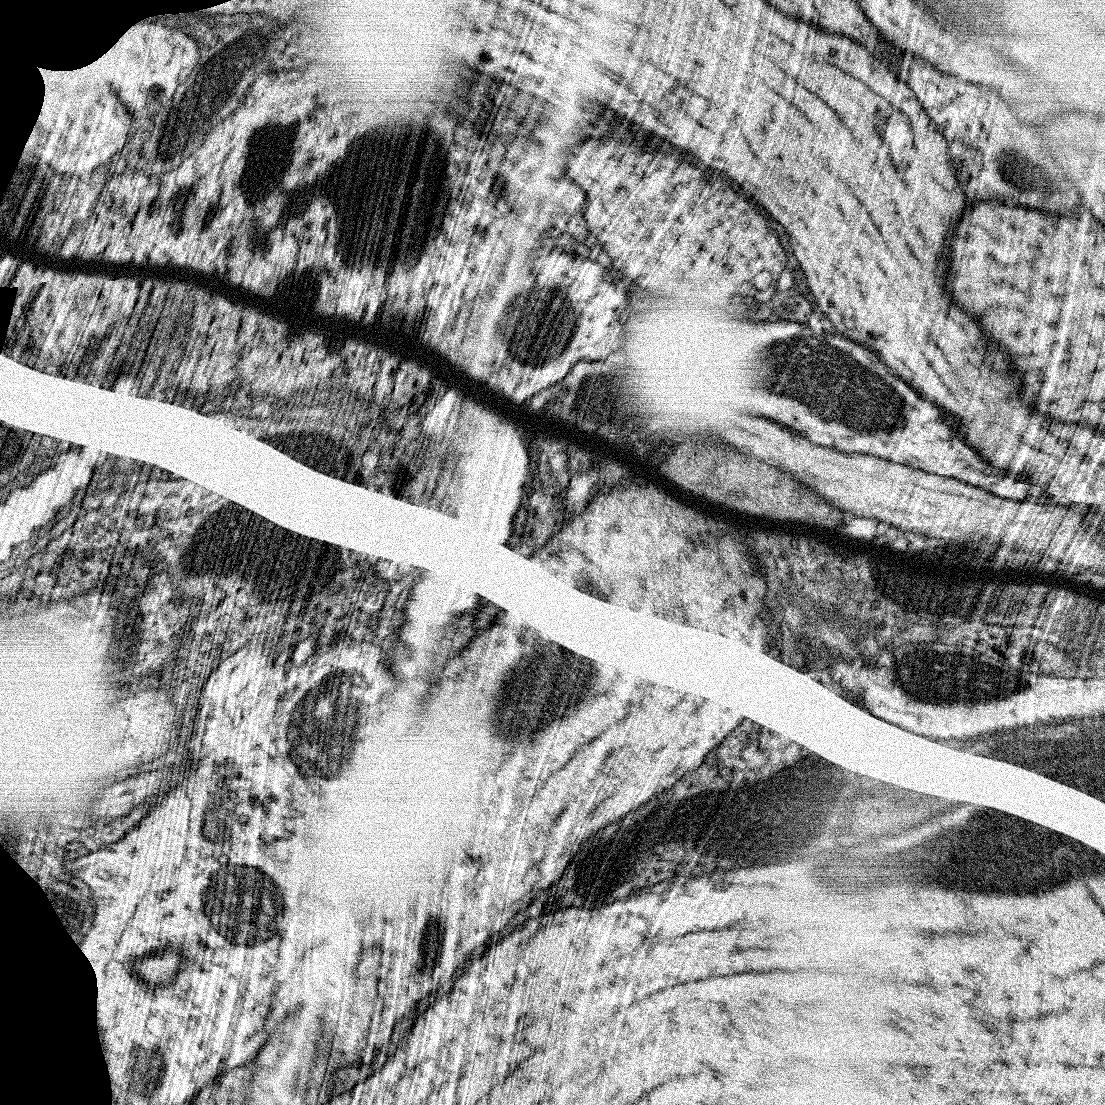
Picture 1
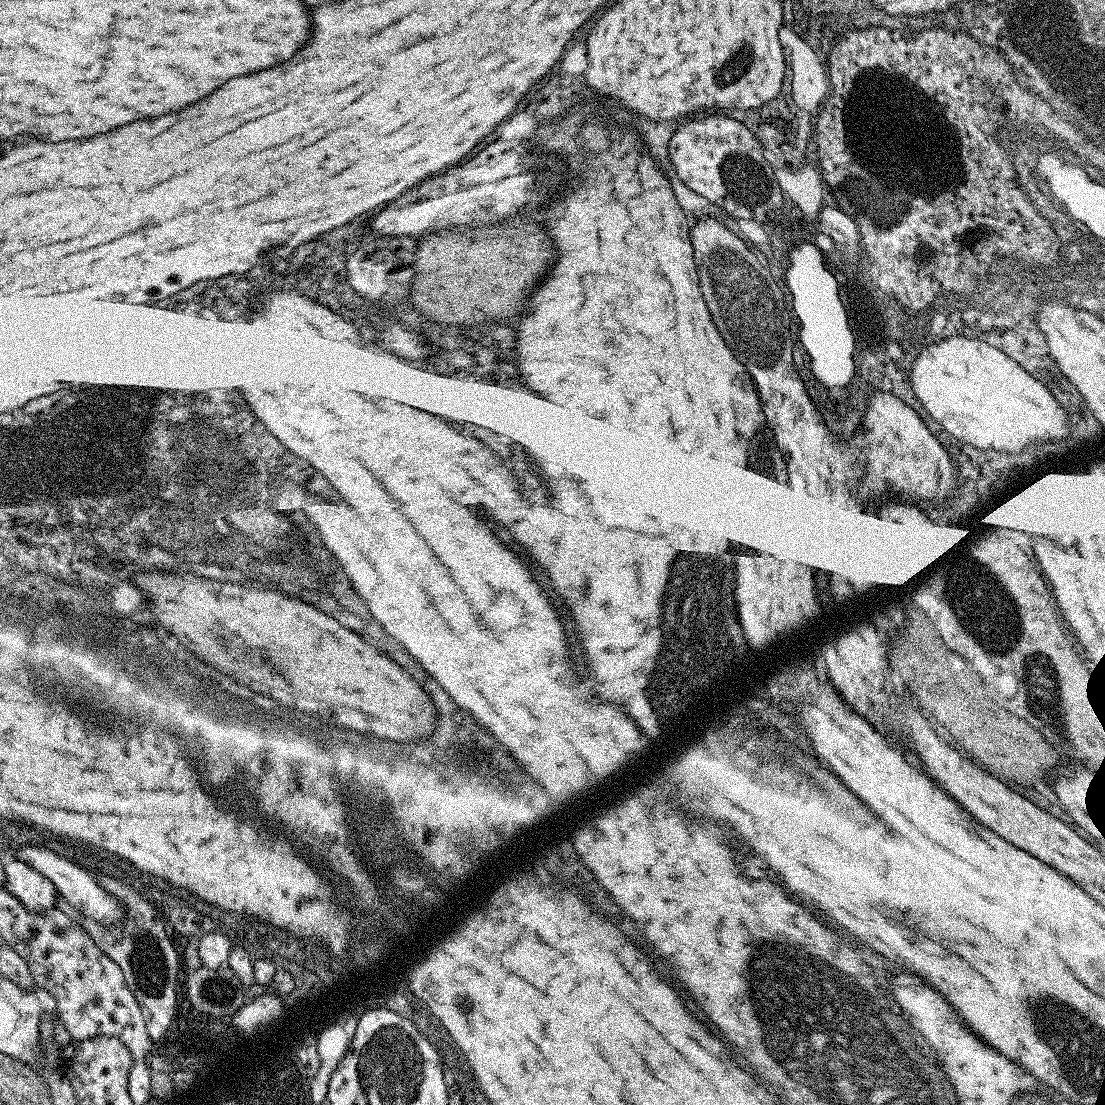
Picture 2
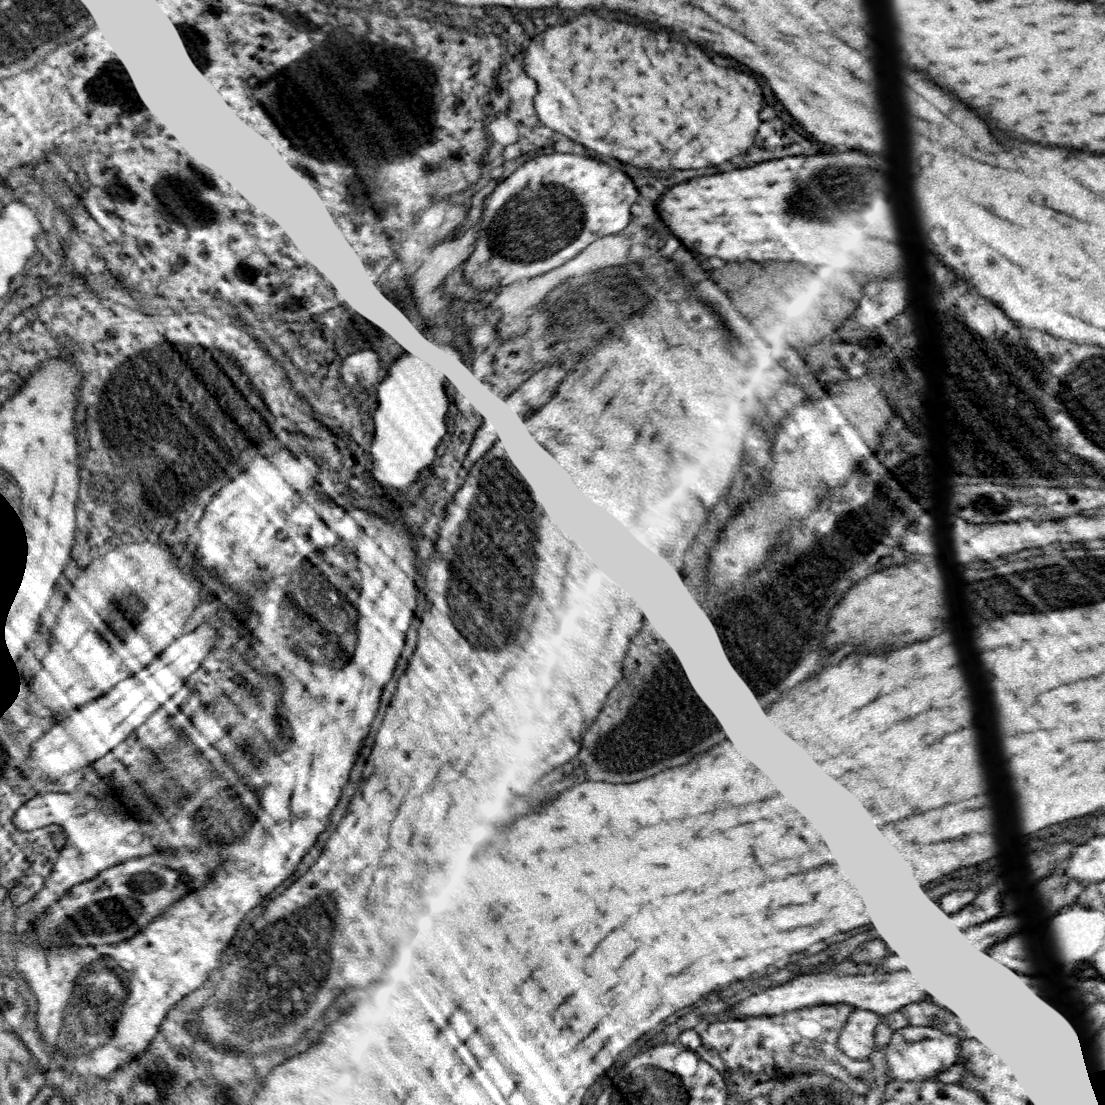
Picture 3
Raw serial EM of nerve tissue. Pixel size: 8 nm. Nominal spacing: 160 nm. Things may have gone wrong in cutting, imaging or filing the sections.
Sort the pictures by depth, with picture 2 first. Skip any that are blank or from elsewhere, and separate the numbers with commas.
2, 3, 1

